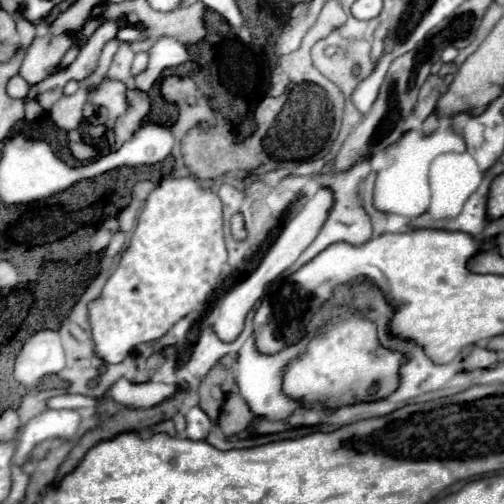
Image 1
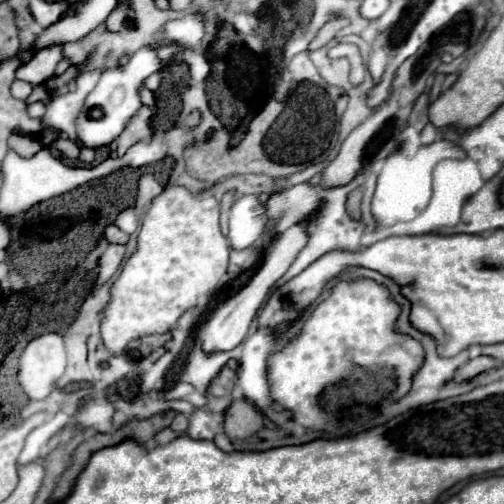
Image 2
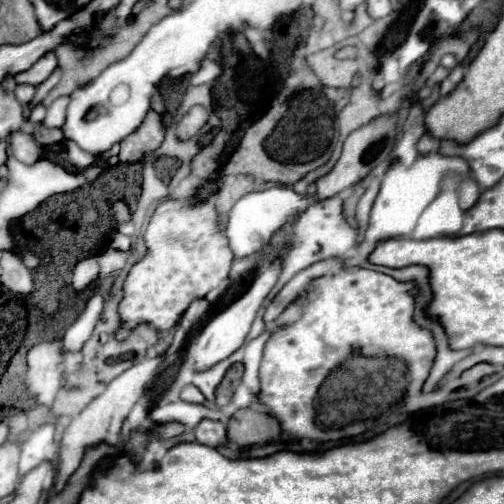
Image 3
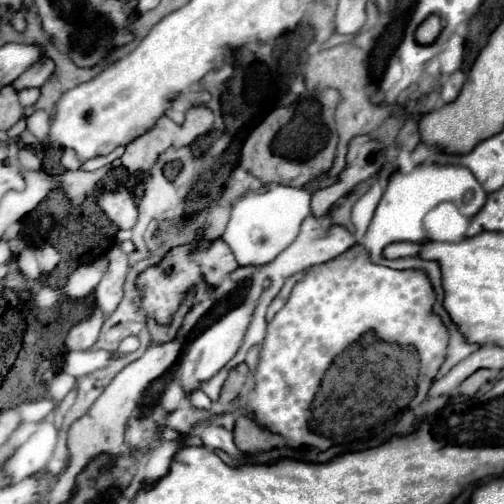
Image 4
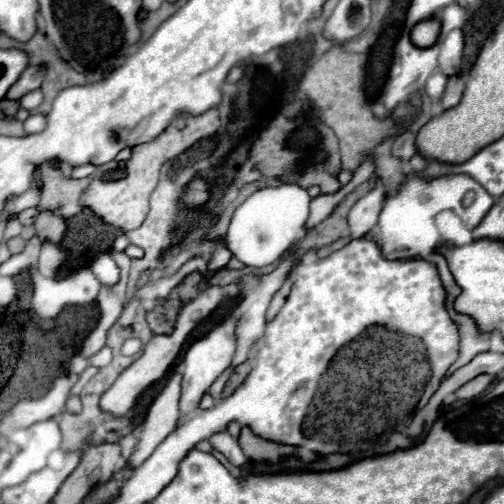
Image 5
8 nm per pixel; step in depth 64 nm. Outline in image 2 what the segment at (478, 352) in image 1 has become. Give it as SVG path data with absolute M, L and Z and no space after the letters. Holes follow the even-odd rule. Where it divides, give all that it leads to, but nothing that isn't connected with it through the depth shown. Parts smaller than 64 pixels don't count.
M476 356L472 360L468 360L456 374L454 374L454 380L470 380L474 376L478 376L480 372L486 372L490 368L496 368L500 366L498 360L492 360L492 356Z

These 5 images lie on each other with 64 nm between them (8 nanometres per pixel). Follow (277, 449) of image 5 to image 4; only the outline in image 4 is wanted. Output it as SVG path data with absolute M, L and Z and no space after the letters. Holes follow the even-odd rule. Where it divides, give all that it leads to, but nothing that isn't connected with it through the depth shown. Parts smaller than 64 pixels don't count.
M240 414L234 424L234 444L238 446L240 452L262 452L262 450L272 450L272 448L282 448L286 446L284 438L280 434L270 432L268 428L260 426L252 414Z

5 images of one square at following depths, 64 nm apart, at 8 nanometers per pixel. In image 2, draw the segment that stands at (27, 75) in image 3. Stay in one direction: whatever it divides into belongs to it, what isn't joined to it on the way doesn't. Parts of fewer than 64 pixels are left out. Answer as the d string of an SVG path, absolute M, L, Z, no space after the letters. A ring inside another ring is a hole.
M56 44L56 48L40 48L40 52L32 52L32 60L28 60L28 64L22 64L16 70L16 78L36 86L46 78L54 76L56 64L62 58L62 48L62 44Z

